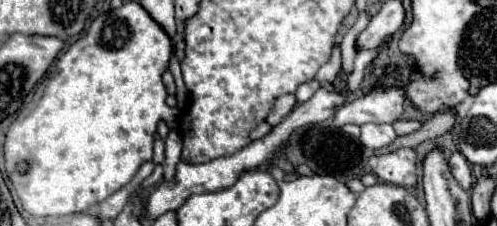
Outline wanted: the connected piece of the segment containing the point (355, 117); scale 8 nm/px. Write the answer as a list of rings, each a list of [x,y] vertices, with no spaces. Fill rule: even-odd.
[[[375,89],[369,95],[355,99],[353,103],[345,103],[337,109],[333,125],[343,127],[347,123],[365,125],[365,123],[393,123],[401,119],[403,113],[403,89]]]

